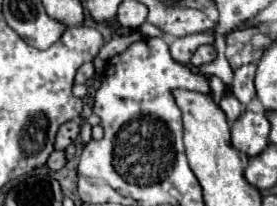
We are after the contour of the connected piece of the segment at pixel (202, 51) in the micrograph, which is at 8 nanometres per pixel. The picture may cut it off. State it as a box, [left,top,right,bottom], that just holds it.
[190,45,216,67]

